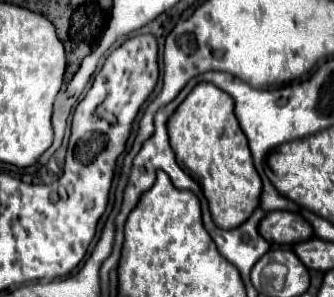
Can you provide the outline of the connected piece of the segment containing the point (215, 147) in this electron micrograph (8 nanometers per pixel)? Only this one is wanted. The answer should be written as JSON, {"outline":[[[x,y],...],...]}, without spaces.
{"outline":[[[198,83],[188,93],[188,97],[178,105],[178,109],[172,113],[172,117],[168,119],[168,137],[170,137],[170,145],[176,153],[176,161],[182,167],[186,167],[198,183],[202,183],[202,191],[204,191],[204,197],[206,197],[208,207],[210,207],[212,221],[220,229],[234,229],[240,223],[244,223],[250,217],[250,213],[258,207],[262,181],[260,181],[260,177],[252,165],[248,139],[242,137],[242,129],[234,117],[232,97],[224,91],[220,91],[212,83]]]}

